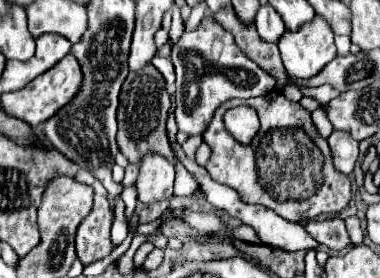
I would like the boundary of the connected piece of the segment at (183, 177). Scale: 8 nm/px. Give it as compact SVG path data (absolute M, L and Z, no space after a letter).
M175 164L175 170L177 170L175 196L189 196L189 194L193 194L193 190L197 190L197 182L193 182L193 178L189 176L189 172L185 172L181 168L181 164Z

